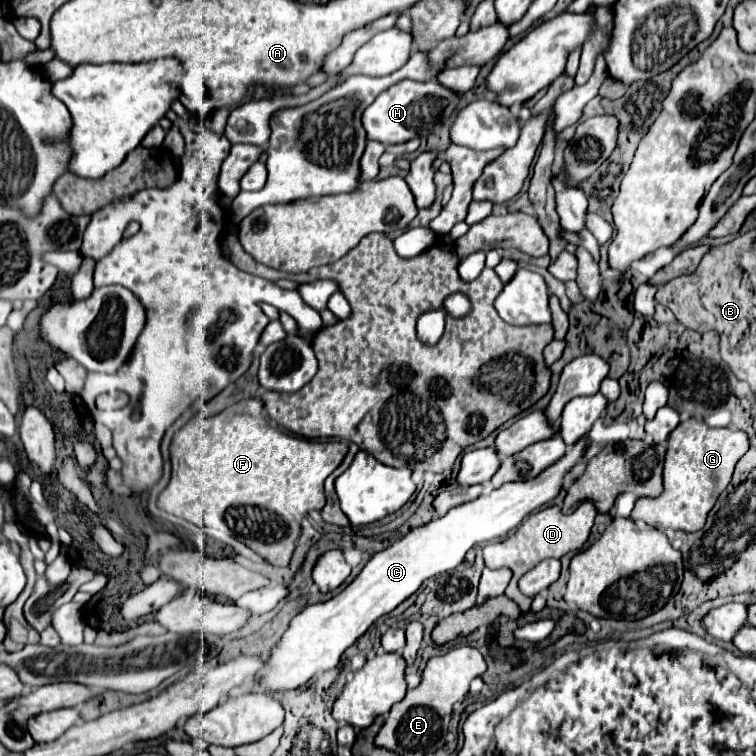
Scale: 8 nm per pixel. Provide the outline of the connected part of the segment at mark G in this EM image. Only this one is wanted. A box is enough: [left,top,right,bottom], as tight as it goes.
[632,418,748,532]

